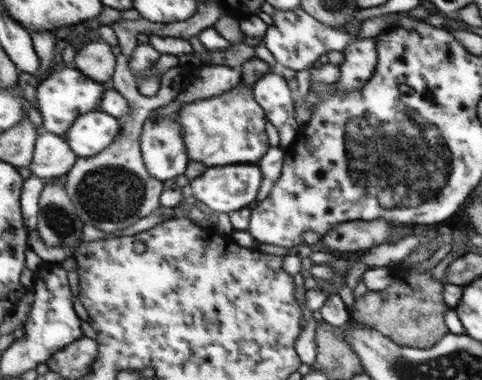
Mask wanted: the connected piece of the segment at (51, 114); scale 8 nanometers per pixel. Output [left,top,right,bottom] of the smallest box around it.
[36,67,107,138]

